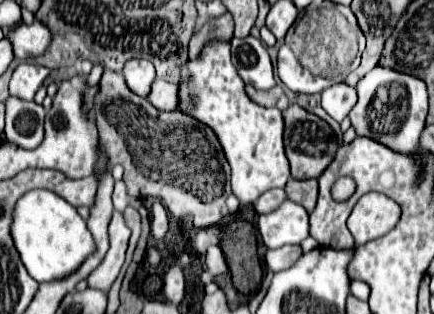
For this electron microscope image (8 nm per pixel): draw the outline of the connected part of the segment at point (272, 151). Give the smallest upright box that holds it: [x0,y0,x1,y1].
[181,42,289,204]

